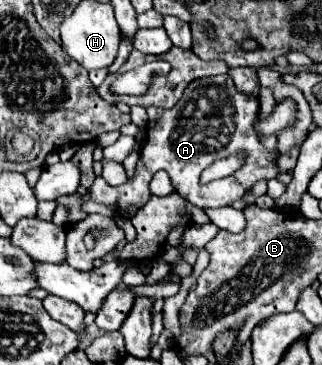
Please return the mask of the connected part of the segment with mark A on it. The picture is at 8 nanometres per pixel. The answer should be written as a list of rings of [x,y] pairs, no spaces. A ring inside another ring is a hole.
[[[228,73],[208,77],[208,79],[196,79],[188,83],[184,89],[182,99],[172,109],[162,107],[146,107],[148,111],[148,127],[146,127],[146,143],[142,147],[142,155],[138,159],[134,177],[128,179],[120,187],[110,187],[100,175],[96,175],[94,183],[88,187],[88,195],[92,201],[102,203],[112,209],[110,217],[90,215],[84,221],[78,221],[68,227],[66,231],[66,263],[80,271],[92,271],[94,261],[104,257],[112,247],[116,247],[124,239],[124,229],[118,225],[118,213],[128,213],[130,207],[142,209],[144,203],[150,199],[148,183],[154,177],[156,171],[166,169],[166,173],[172,179],[174,189],[194,203],[196,207],[224,207],[232,201],[238,201],[248,189],[254,187],[260,179],[272,179],[278,175],[276,161],[266,151],[266,147],[260,143],[258,135],[252,129],[252,121],[260,109],[260,103],[252,95],[244,95],[236,91],[232,77]],[[234,153],[244,153],[244,165],[232,173],[230,177],[222,178],[208,183],[206,187],[200,185],[198,177],[200,173],[214,163],[216,159],[230,157]],[[90,229],[102,229],[102,237],[96,243],[96,251],[88,251],[84,245],[84,235]]]

